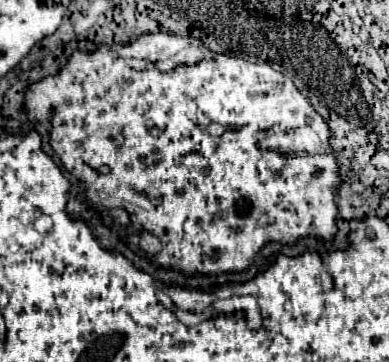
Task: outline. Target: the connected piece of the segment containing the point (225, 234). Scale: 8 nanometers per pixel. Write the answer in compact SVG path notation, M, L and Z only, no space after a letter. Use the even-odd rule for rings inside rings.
M156 32L156 34L142 34L138 40L128 42L128 44L98 46L92 52L90 50L74 50L70 54L68 62L60 68L60 72L56 76L46 76L46 78L34 82L26 90L26 94L24 94L24 116L30 122L36 120L38 124L42 124L50 132L50 148L54 150L54 154L60 156L62 166L84 184L84 192L79 195L79 198L86 200L89 206L93 206L93 204L118 204L118 208L128 210L136 233L131 234L131 237L130 235L121 234L121 240L130 244L134 251L138 251L136 244L139 244L139 249L142 252L151 256L157 255L162 250L161 242L158 237L149 232L156 228L158 218L162 214L168 214L168 212L178 212L180 216L182 214L186 216L184 222L188 222L188 234L184 234L184 236L188 236L188 240L196 240L196 246L184 248L184 256L152 257L151 262L158 268L166 268L166 270L174 268L174 270L178 270L178 272L182 272L186 276L190 276L190 274L200 274L200 276L208 276L208 274L240 274L240 272L250 268L250 264L254 262L258 252L270 242L278 242L282 246L292 246L300 238L306 238L306 236L314 236L318 242L332 242L336 238L336 232L338 232L336 222L338 222L338 214L340 214L338 204L336 204L336 188L342 184L342 180L340 180L340 164L338 164L336 156L332 154L330 146L332 132L330 132L326 120L314 110L312 102L308 98L304 98L304 94L294 86L294 82L290 78L286 78L282 72L276 72L266 62L264 64L252 64L252 62L246 62L246 60L242 60L238 56L216 54L216 52L208 50L202 44L202 40L198 40L196 62L188 60L186 64L176 64L174 66L174 58L186 58L182 52L190 46L190 42L192 42L192 38L188 38L188 36ZM260 149L262 151L279 150L287 156L297 152L302 152L302 154L292 156L288 160L288 158L280 156L278 152L262 154Z

